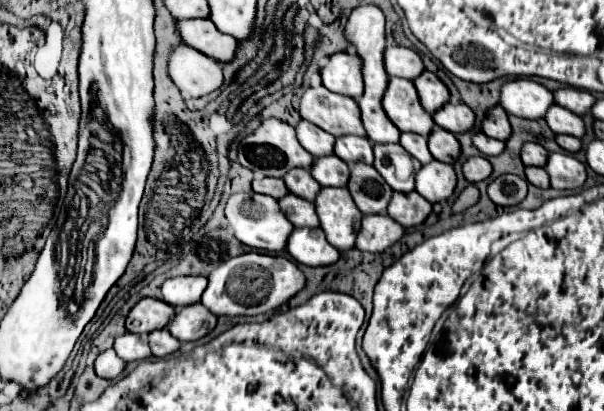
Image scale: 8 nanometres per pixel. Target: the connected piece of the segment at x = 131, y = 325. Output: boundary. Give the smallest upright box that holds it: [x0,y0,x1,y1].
[127,299,175,335]

